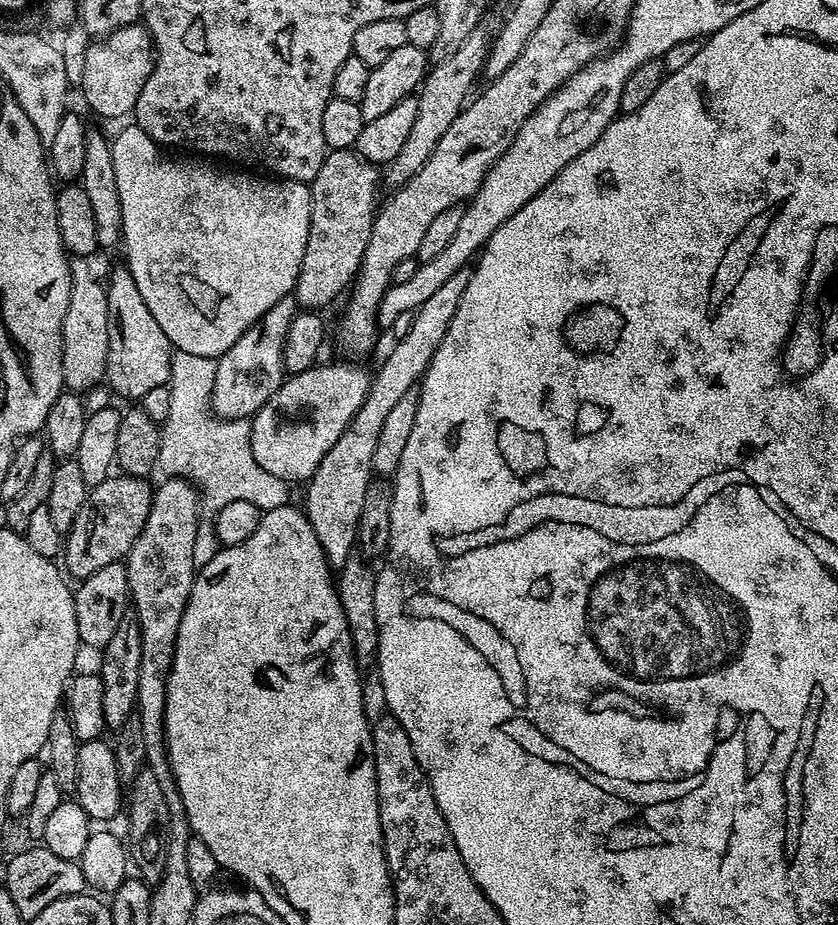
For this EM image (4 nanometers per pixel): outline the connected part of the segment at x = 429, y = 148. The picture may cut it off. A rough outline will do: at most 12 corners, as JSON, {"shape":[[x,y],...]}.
{"shape":[[482,22],[454,54],[435,61],[418,89],[418,118],[392,186],[422,170],[481,75],[493,29]]}

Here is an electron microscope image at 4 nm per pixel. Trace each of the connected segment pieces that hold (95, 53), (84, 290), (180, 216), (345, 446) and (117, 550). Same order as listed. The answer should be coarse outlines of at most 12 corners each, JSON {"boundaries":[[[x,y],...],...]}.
{"boundaries":[[[143,23],[91,41],[79,91],[92,112],[133,111],[156,62]],[[73,257],[63,319],[63,378],[101,383],[109,352],[105,285]],[[110,140],[122,253],[173,349],[293,295],[312,189]],[[467,271],[416,309],[302,511],[333,569],[353,559],[374,450],[462,302]],[[113,474],[91,485],[62,540],[69,577],[127,557],[154,488]]]}

